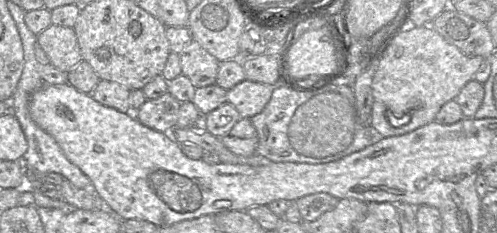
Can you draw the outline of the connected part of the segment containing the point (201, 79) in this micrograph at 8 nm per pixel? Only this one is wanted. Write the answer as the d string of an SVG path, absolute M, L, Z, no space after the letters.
M193 39L179 53L181 71L195 88L216 84L219 61Z

